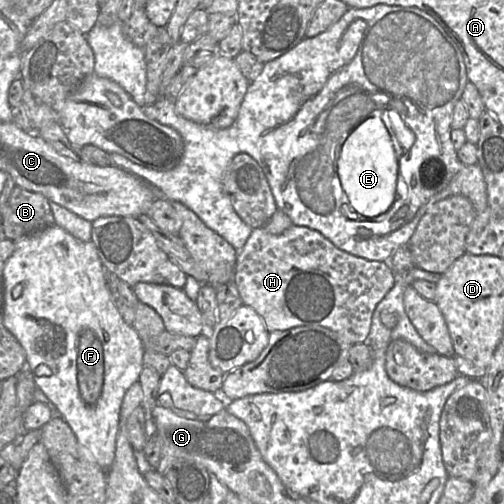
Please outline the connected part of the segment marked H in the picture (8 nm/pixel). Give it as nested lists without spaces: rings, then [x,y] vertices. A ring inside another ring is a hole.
[[[292,225],[279,235],[271,234],[263,227],[253,229],[237,254],[232,282],[237,287],[243,305],[260,315],[269,333],[316,324],[336,332],[344,342],[355,345],[366,341],[373,313],[394,286],[396,274],[388,262],[354,256],[337,248],[318,231]]]

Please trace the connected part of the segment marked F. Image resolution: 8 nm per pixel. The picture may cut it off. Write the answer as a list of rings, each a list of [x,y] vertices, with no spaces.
[[[56,224],[51,225],[37,233],[27,235],[15,240],[15,250],[7,260],[4,271],[4,304],[3,323],[4,326],[15,336],[26,352],[26,365],[33,372],[41,364],[51,369],[49,376],[34,376],[35,384],[49,400],[57,415],[62,416],[76,435],[78,445],[86,458],[107,471],[114,462],[116,453],[116,442],[120,431],[120,411],[124,395],[128,388],[138,382],[139,376],[144,368],[143,355],[145,352],[144,343],[132,325],[127,324],[120,315],[112,294],[107,285],[106,269],[102,265],[99,256],[91,242],[83,242],[65,229]]]

